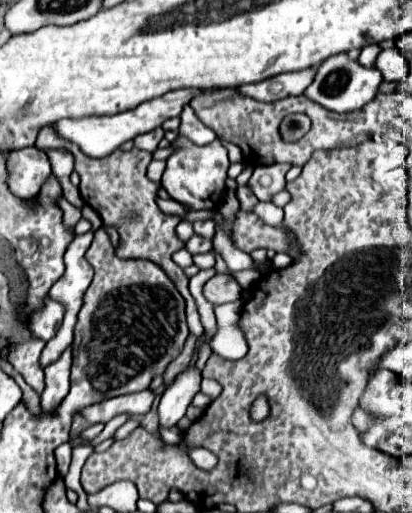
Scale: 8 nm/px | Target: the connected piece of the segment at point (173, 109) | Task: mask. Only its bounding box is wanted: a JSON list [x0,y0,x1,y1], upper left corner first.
[55,89,203,157]

